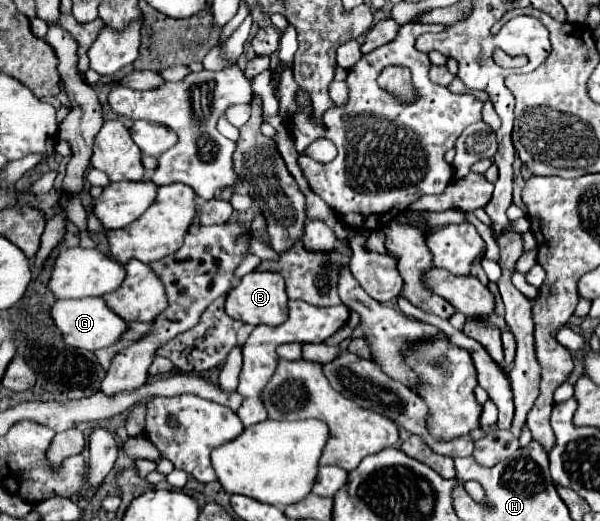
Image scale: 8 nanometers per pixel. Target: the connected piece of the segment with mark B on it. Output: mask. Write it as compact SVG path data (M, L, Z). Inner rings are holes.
M251 272L241 278L239 286L235 286L227 294L225 310L231 318L241 320L245 324L267 324L267 326L279 326L285 322L287 316L287 294L285 294L285 280L281 274L273 272Z

